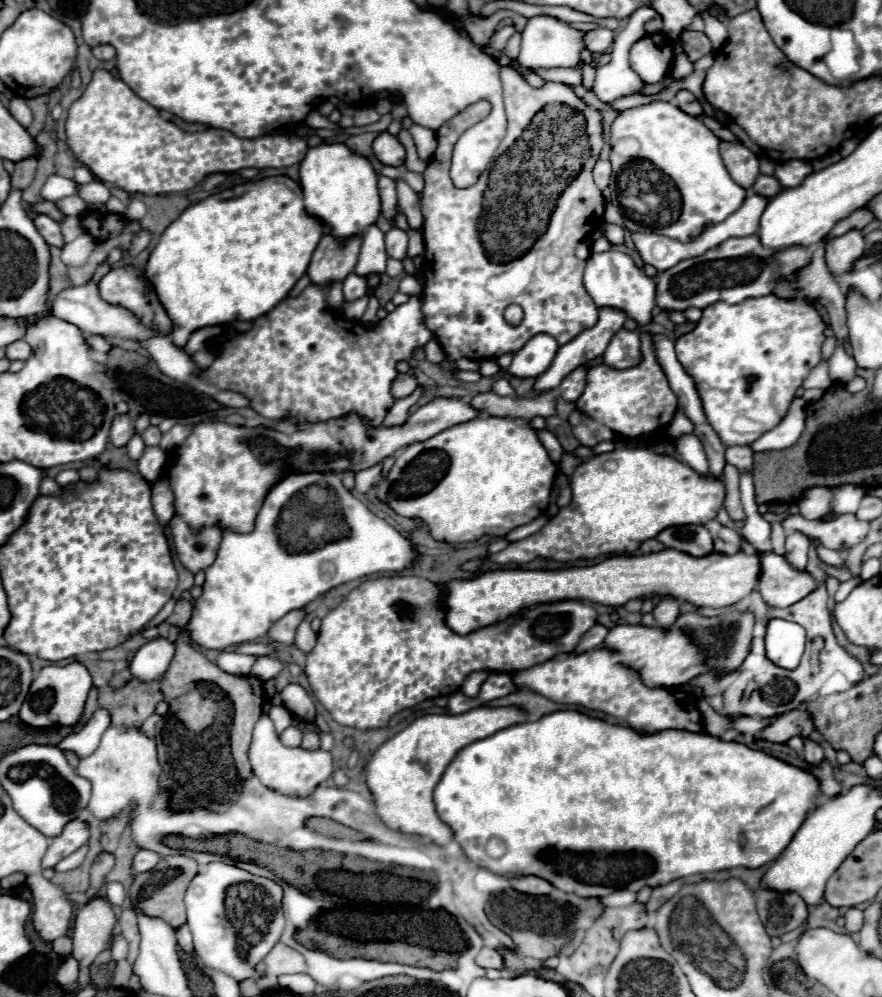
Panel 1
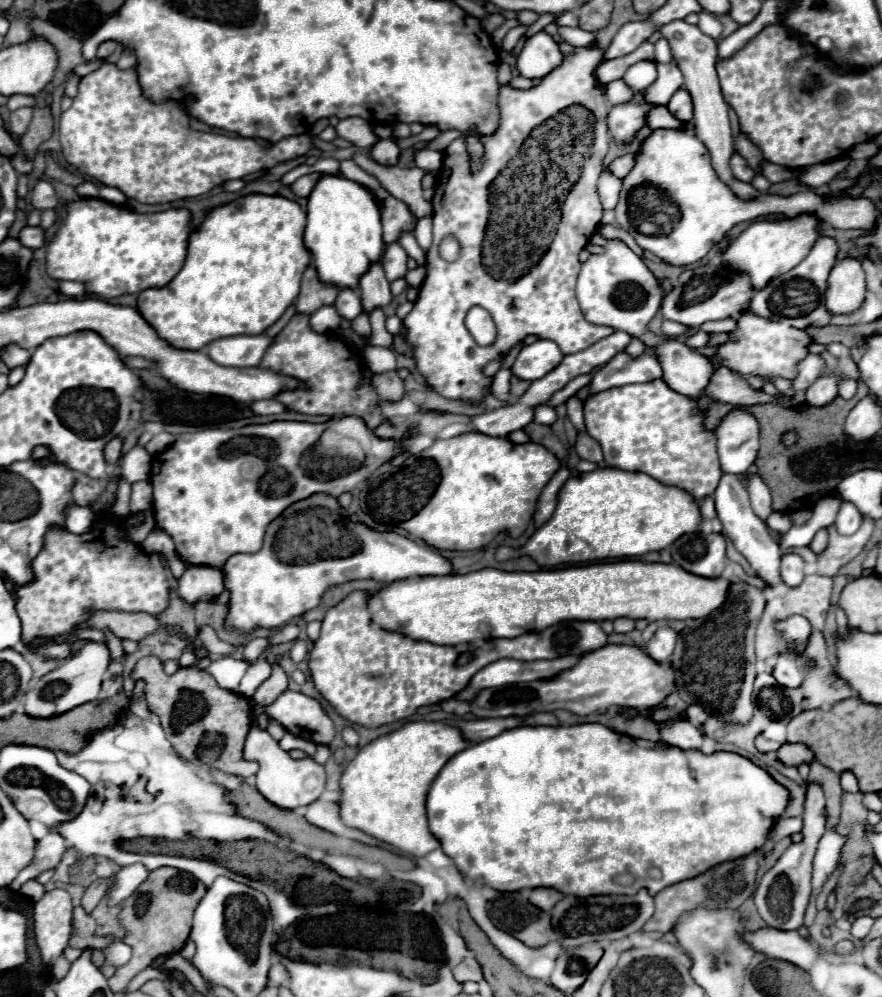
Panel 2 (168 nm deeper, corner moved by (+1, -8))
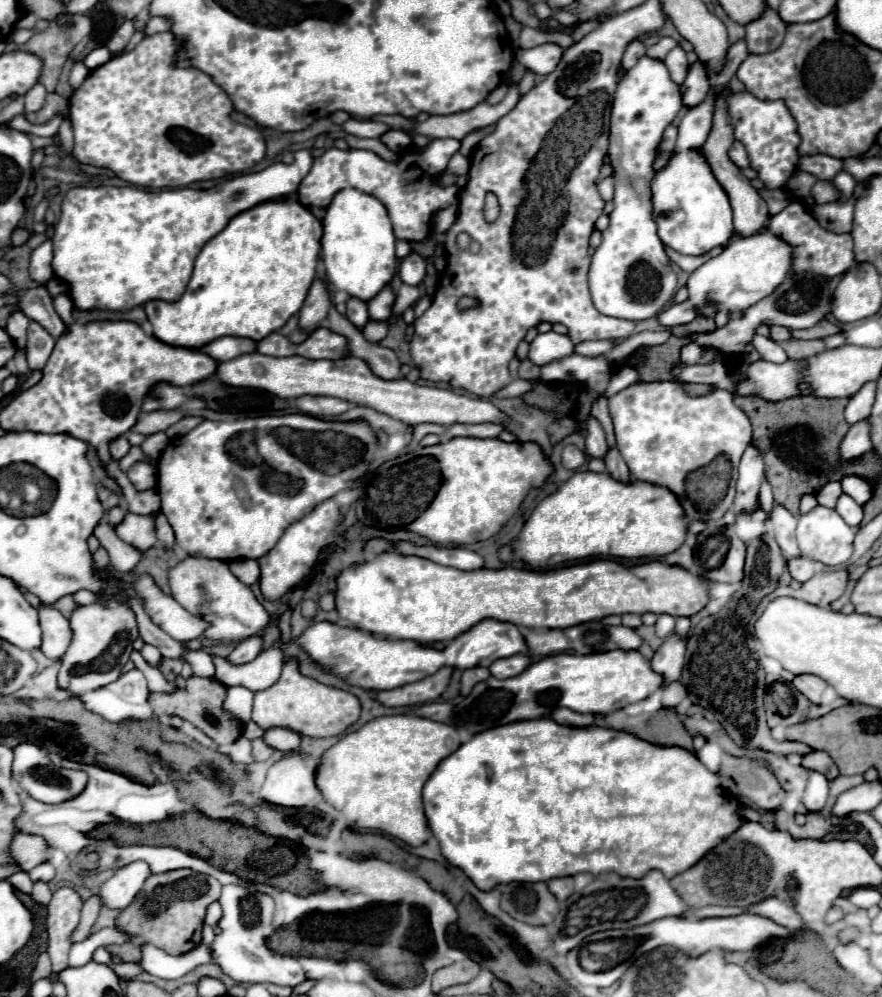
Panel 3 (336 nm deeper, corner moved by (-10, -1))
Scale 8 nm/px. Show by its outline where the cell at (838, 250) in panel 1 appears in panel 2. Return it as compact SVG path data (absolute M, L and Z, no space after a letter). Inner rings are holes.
M853 256L839 260L827 280L825 306L831 314L847 314L861 306L865 298L865 272L861 262Z

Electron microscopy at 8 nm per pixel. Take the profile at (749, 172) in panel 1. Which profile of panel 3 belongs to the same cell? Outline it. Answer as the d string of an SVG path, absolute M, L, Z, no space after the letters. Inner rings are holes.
M734 141L732 147L728 149L728 157L732 163L736 163L738 167L748 167L748 155L744 145L740 145L740 141Z

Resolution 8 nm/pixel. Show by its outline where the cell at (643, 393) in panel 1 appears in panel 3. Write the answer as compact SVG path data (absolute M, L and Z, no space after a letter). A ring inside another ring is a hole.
M670 381L634 383L628 389L620 391L616 397L608 399L616 429L618 451L622 453L626 465L632 469L632 477L636 477L636 481L666 487L674 495L678 495L678 501L688 521L714 523L722 519L722 515L732 505L732 487L730 495L708 513L692 509L692 503L682 503L682 499L686 497L684 477L690 471L708 465L718 453L724 451L728 451L726 455L730 455L730 461L736 471L742 453L752 443L750 419L742 409L734 405L732 399L732 393L724 389L716 389L714 393L704 397L690 397L680 389L678 383Z

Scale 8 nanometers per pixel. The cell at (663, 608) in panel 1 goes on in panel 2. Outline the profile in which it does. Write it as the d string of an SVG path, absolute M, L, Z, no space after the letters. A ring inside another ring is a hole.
M661 626L661 628L657 628L655 636L651 638L651 642L647 646L647 654L651 658L655 658L657 662L667 664L671 660L669 656L673 654L675 640L677 640L677 632L673 628L669 628L669 626Z

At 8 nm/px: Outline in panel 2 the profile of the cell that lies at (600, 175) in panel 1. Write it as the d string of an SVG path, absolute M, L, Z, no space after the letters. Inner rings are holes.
M625 154L625 156L615 158L605 170L611 172L613 176L617 176L617 178L625 178L629 168L633 168L633 154Z

